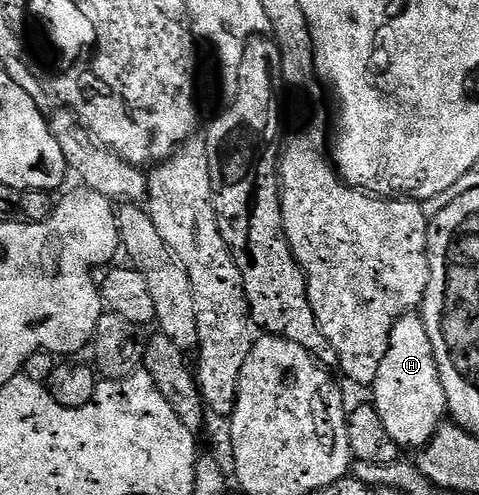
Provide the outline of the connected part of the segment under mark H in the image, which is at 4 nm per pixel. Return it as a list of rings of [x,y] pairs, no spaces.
[[[419,313],[404,315],[390,329],[386,357],[382,357],[382,365],[378,365],[378,377],[371,383],[370,391],[382,425],[386,425],[390,437],[394,437],[400,448],[424,449],[436,438],[436,431],[445,422],[448,402],[424,318]]]

